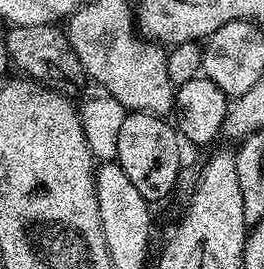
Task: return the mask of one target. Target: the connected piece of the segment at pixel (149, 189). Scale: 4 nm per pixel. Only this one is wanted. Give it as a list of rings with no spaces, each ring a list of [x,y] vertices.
[[[127,111],[120,126],[120,135],[116,138],[116,163],[122,167],[124,174],[128,174],[132,186],[140,190],[145,200],[155,202],[164,199],[178,180],[178,171],[182,168],[181,147],[179,133],[169,119],[147,112]]]

